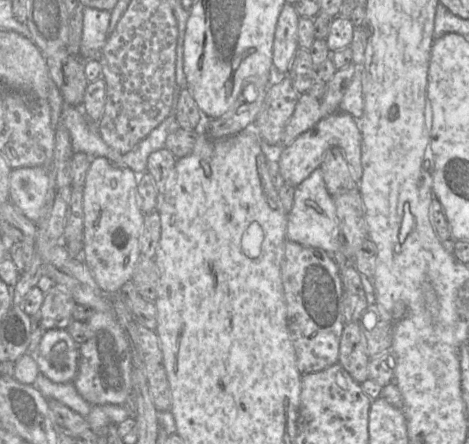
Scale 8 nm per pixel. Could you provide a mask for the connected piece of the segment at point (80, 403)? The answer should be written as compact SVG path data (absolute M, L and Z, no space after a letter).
M40 372L33 386L47 399L57 400L83 417L91 413L92 405L78 393L74 382L55 383Z

